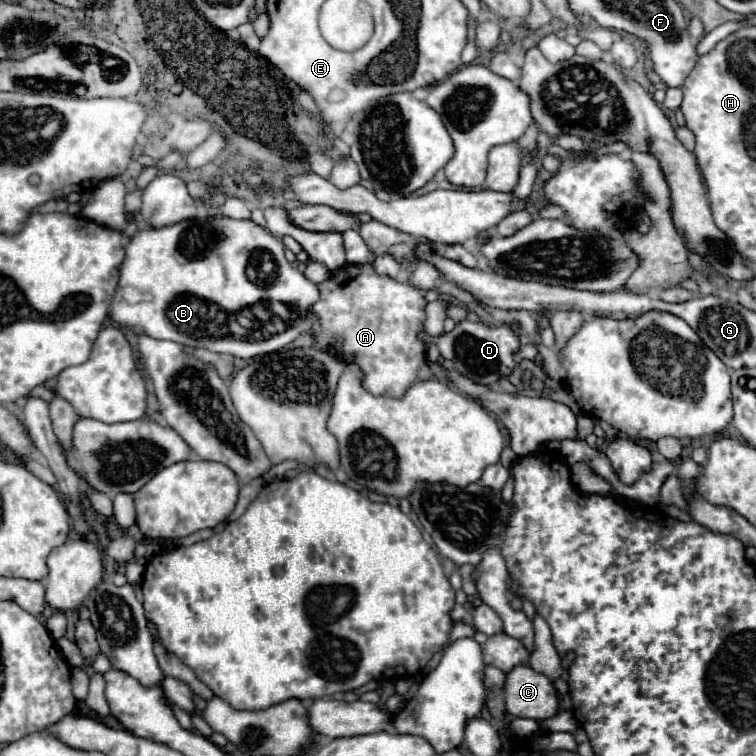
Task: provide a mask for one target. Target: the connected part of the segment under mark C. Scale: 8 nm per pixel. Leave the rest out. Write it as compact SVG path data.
M516 666L506 674L506 712L514 718L548 720L558 712L558 692L550 678L530 666Z

